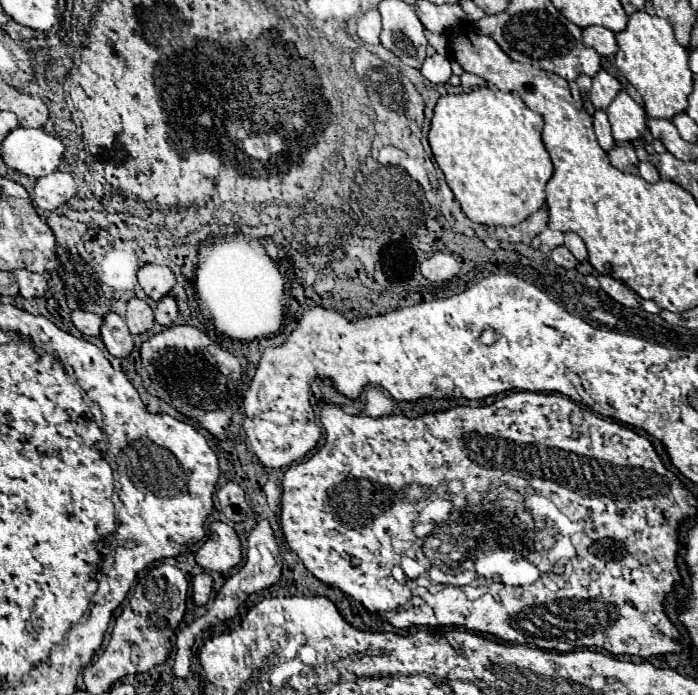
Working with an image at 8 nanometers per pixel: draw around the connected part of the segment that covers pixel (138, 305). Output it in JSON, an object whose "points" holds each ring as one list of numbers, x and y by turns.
{"points":[[138,297,128,301,128,313,126,313,126,323,132,335,138,333,146,333,152,329,154,325,154,313,150,309,150,305]]}

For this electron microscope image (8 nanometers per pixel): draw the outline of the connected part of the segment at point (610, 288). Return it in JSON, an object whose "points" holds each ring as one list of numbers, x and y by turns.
{"points":[[600,275,598,281,600,281,600,287,602,287,614,301,618,301,618,303,622,303,622,305,626,305,626,307,640,307,636,293,634,293,630,287,626,287,624,283,616,281,616,279,610,277,610,275]]}

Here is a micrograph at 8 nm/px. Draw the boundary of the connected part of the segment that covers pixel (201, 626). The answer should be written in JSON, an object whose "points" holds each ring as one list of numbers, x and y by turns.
{"points":[[260,519,260,521,256,523,256,527,250,531,250,535,248,535,247,538,246,551,246,565,244,565,234,577,228,577,228,581,226,581,226,583,222,585,222,589,216,593,214,603,208,607,206,615,202,615,200,619,196,619,192,625,184,627,182,631,178,631,178,635,176,635,176,637,178,637,178,639,176,639,176,647,178,647,178,649,176,649,176,663,174,663,174,669,172,669,176,677,186,677,186,675,190,673,191,658,193,657,193,652,190,651,190,649,192,649,194,645,194,641,190,641,190,639,196,639,196,635,202,633,206,627,230,619,230,617,236,613,238,605,244,603,248,595,252,595,252,593,256,593,256,591,260,591,260,589,266,589,266,587,278,583,280,571,282,571,282,557,280,557,280,549,278,549,276,537,274,537,274,533,272,533,272,527,270,527,270,523,268,523,266,519]]}

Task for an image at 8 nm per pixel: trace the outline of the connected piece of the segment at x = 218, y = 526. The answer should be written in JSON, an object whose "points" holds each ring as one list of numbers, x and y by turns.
{"points":[[214,521,208,527,208,539,196,553,196,563,206,571,228,573,242,561,242,543,236,531,222,521]]}

